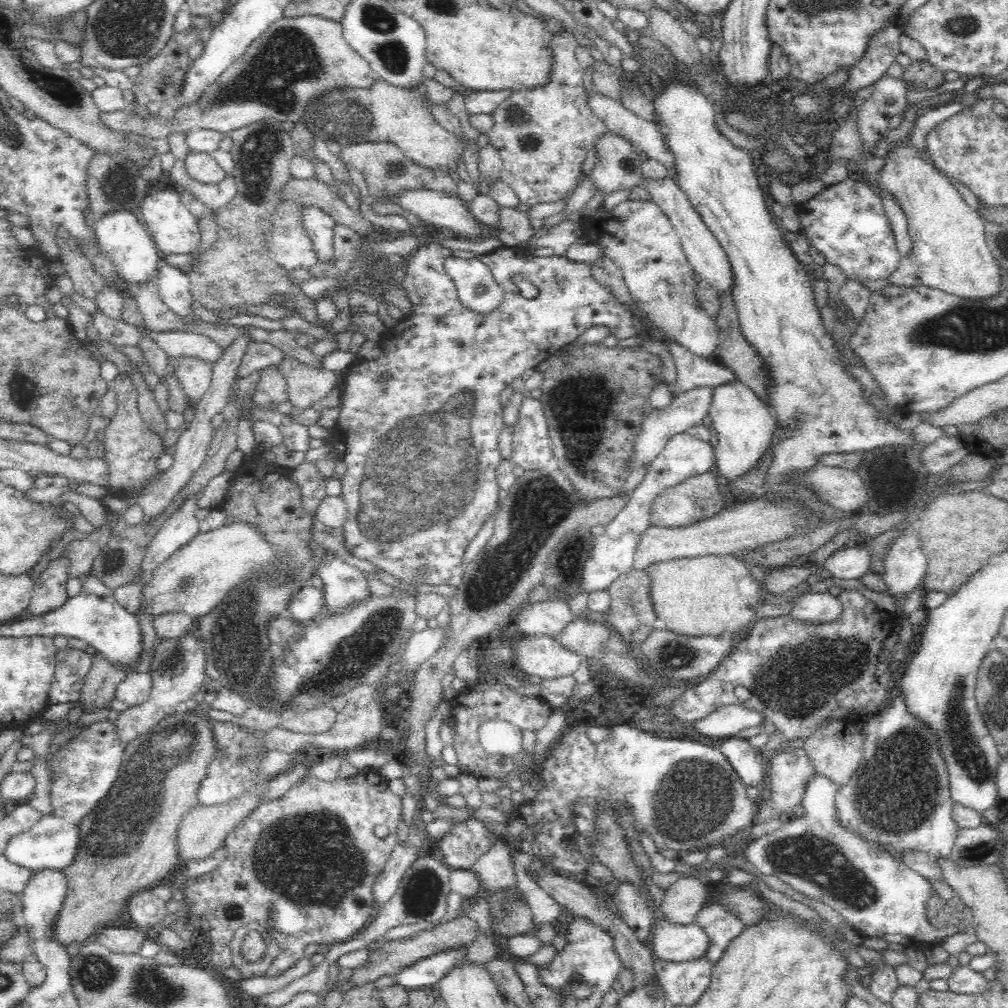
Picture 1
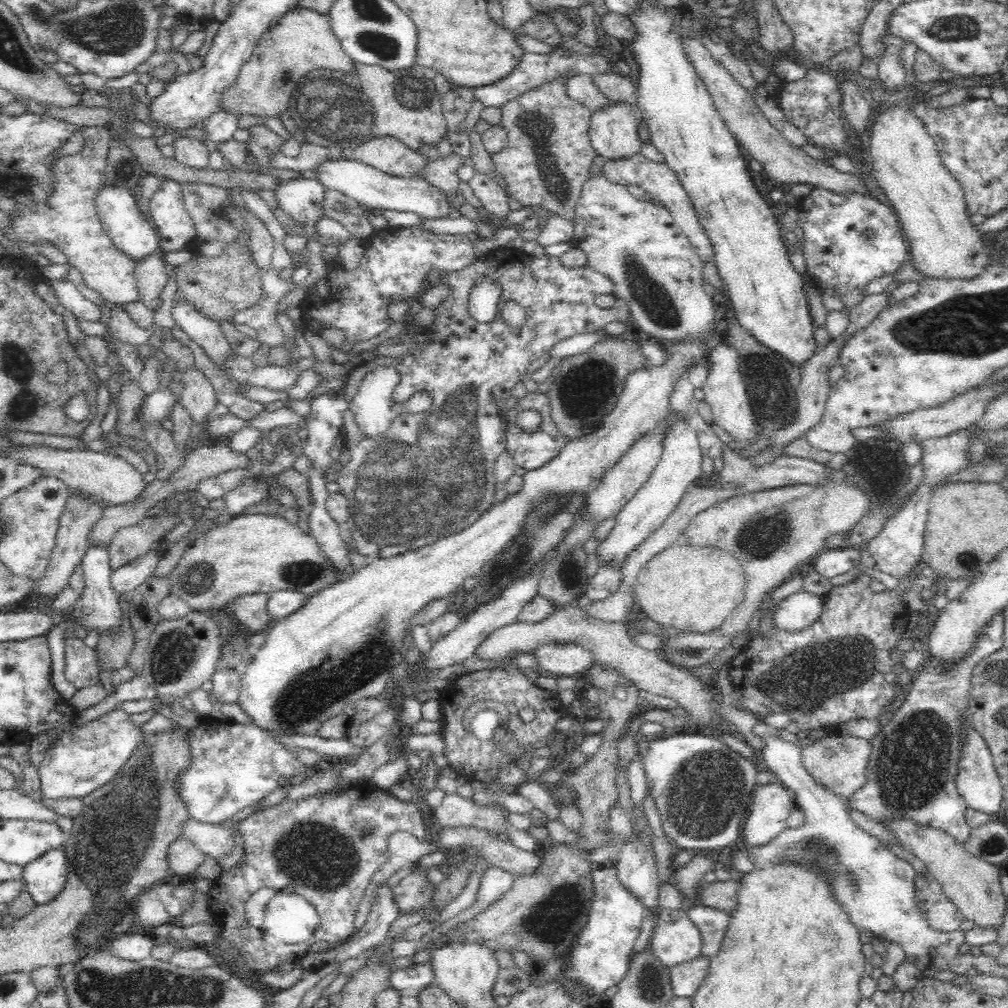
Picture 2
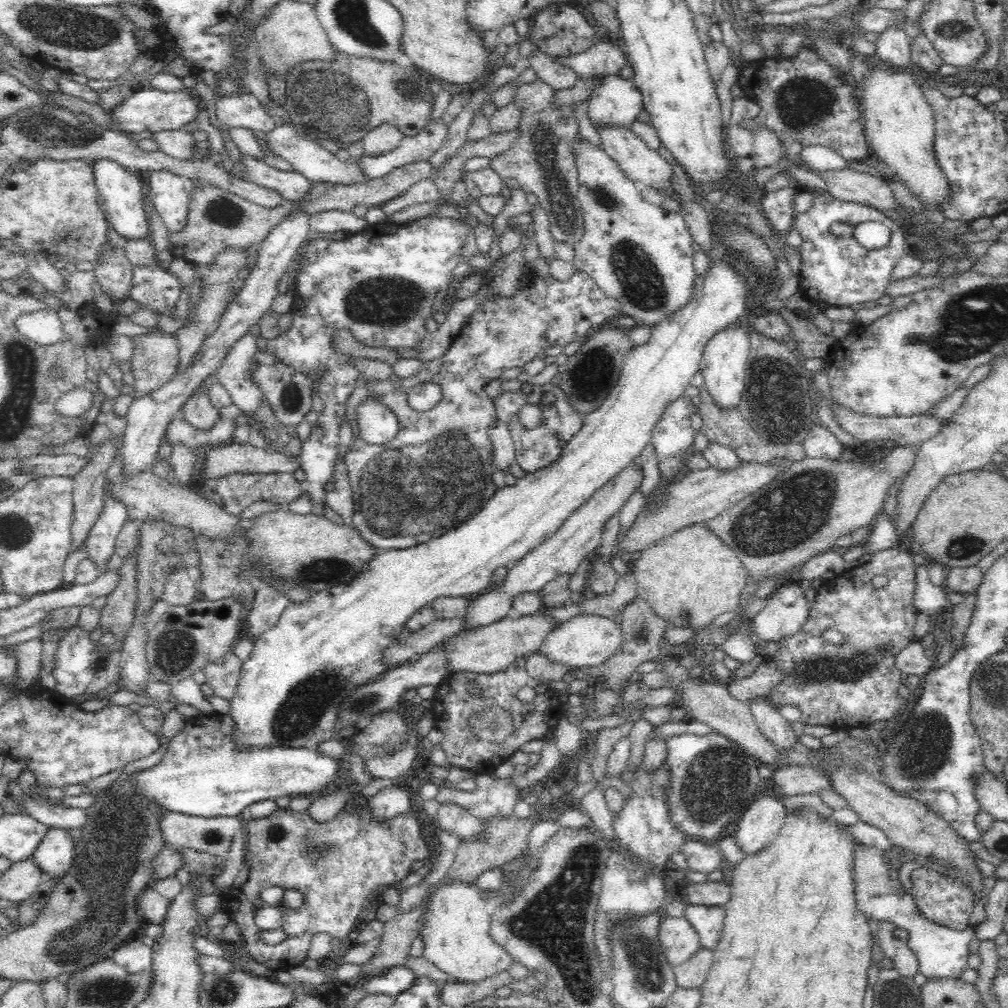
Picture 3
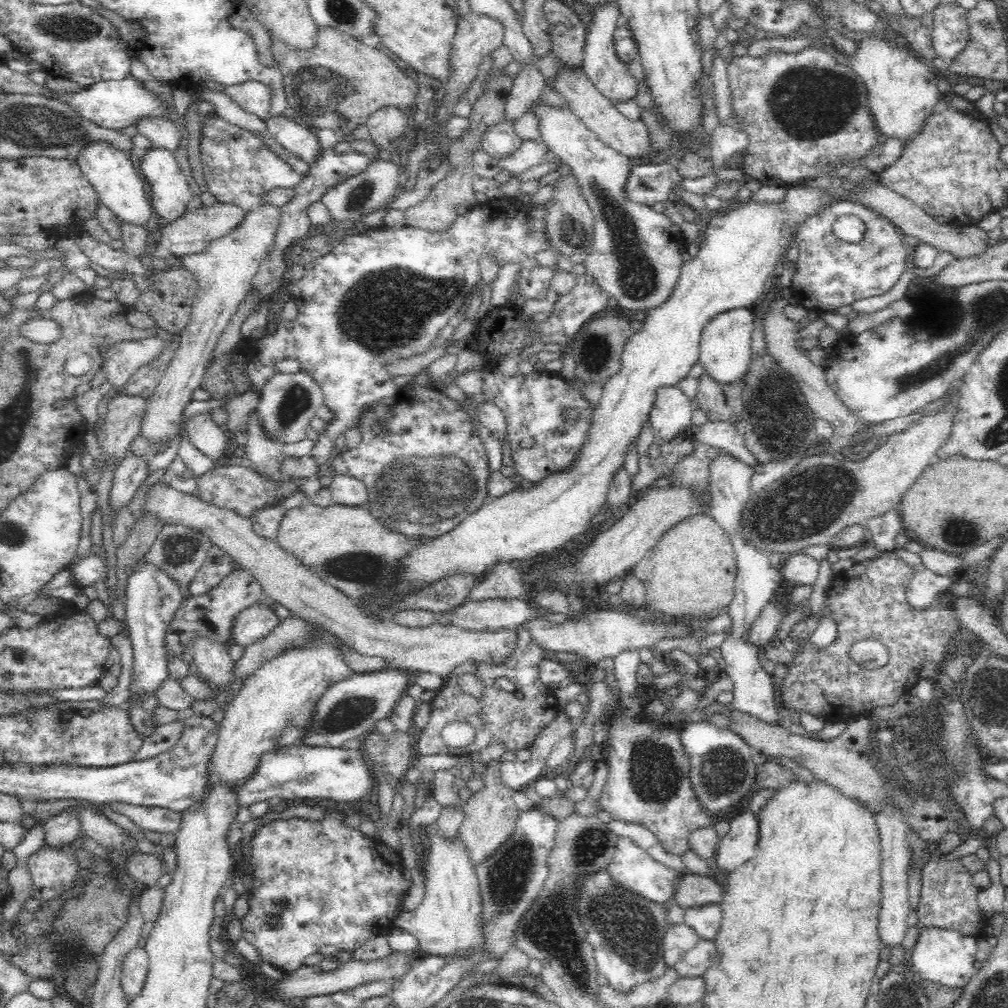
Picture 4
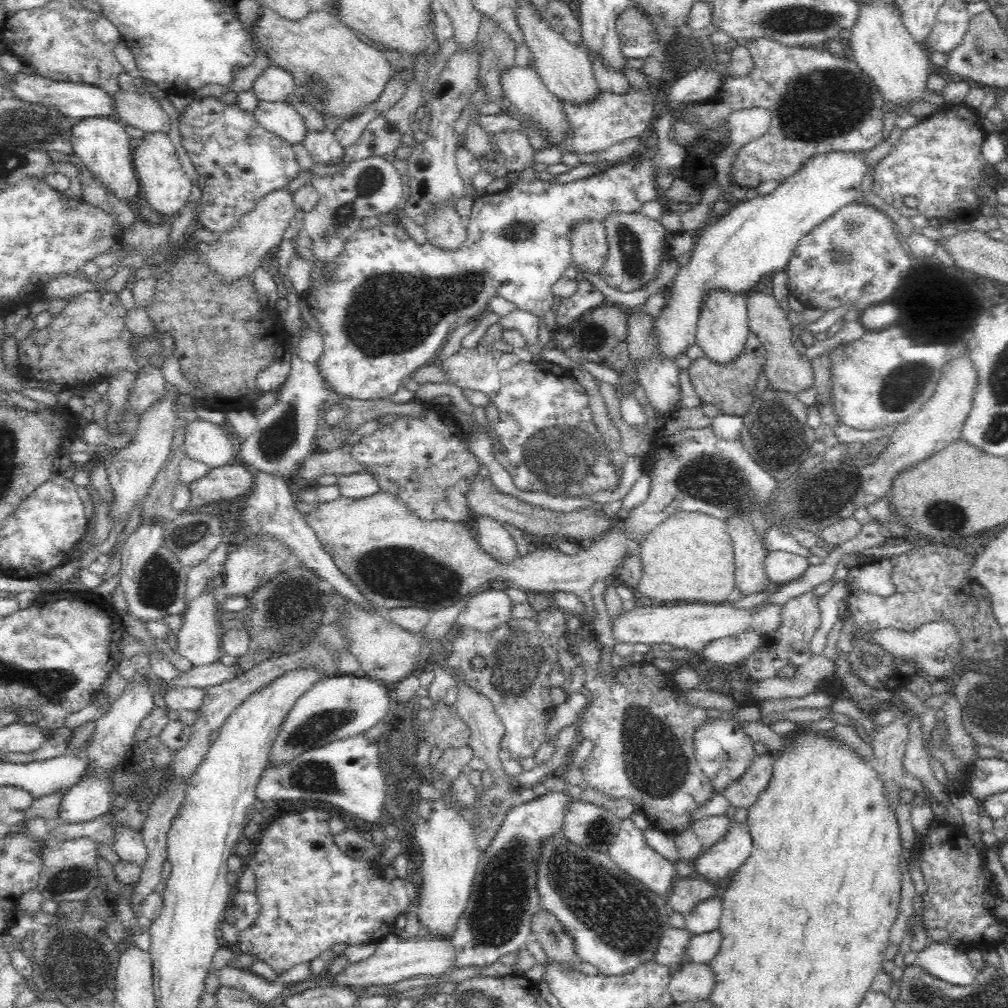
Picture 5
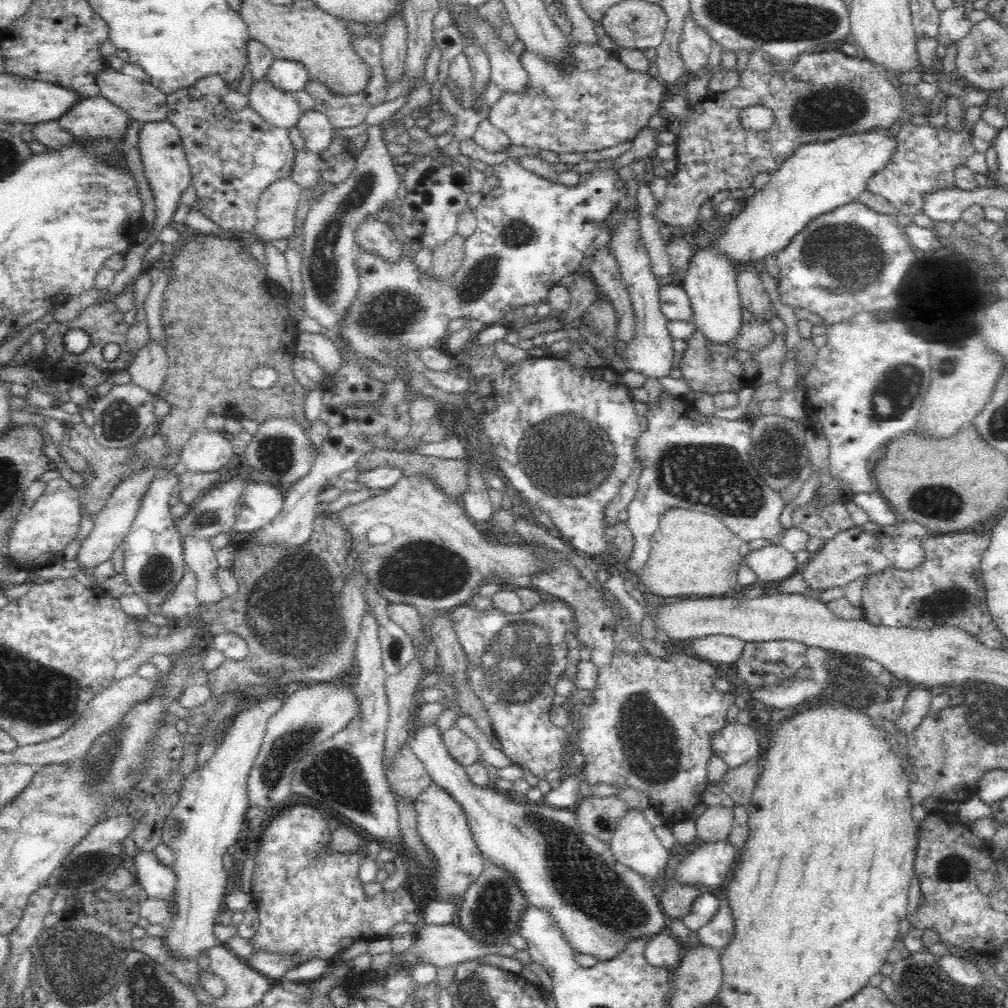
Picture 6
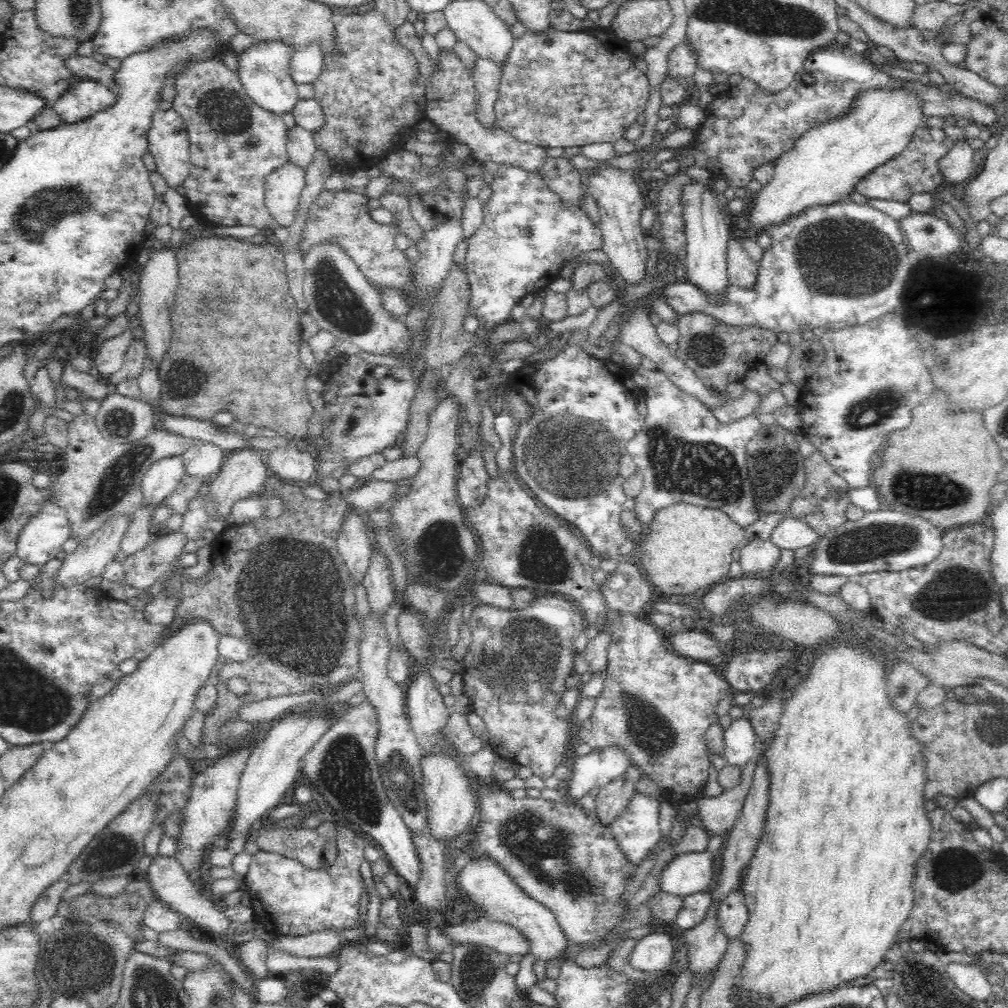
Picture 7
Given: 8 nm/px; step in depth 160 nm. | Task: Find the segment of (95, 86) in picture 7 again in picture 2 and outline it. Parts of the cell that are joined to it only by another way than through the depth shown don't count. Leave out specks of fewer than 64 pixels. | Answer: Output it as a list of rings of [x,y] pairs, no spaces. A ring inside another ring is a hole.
[[[103,187],[96,196],[97,215],[102,230],[108,235],[114,248],[117,248],[135,265],[160,252],[159,238],[148,218],[145,218],[137,205],[136,199],[127,190],[115,187]]]

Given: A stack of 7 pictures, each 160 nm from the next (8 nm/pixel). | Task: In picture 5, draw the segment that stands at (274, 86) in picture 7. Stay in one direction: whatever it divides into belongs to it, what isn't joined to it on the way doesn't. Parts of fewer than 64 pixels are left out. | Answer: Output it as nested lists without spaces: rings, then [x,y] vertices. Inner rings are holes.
[[[260,100],[252,112],[266,130],[278,135],[292,146],[304,140],[306,125],[290,102]]]

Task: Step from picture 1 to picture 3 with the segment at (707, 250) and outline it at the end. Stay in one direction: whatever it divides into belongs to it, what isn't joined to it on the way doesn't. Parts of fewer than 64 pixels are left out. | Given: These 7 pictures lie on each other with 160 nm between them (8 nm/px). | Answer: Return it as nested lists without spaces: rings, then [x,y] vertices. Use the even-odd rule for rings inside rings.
[[[598,126],[596,131],[599,134],[601,146],[610,158],[617,162],[617,166],[622,169],[626,178],[632,180],[635,184],[644,184],[647,187],[655,188],[664,195],[673,190],[671,185],[672,167],[670,163],[664,160],[655,149],[650,149],[648,145],[630,128],[618,126]]]

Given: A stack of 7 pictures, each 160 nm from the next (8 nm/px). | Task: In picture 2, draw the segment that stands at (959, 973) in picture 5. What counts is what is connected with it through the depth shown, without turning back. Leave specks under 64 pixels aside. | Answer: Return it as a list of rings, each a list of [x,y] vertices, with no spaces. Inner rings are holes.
[[[759,720],[752,729],[753,739],[763,740],[759,748],[759,756],[766,770],[774,772],[780,782],[794,795],[794,805],[804,812],[804,822],[798,828],[786,827],[784,831],[778,833],[772,840],[766,841],[761,845],[741,845],[746,850],[748,861],[762,870],[769,865],[798,865],[806,867],[810,871],[816,871],[820,877],[826,879],[826,885],[830,889],[830,899],[836,901],[842,913],[846,914],[848,921],[854,927],[866,929],[876,935],[876,937],[889,940],[891,943],[898,943],[903,948],[907,957],[914,957],[916,968],[923,974],[930,972],[929,964],[932,963],[932,952],[938,944],[950,944],[952,952],[950,956],[956,956],[958,946],[964,942],[964,931],[956,930],[953,932],[938,932],[926,925],[919,910],[917,900],[917,876],[912,864],[906,860],[900,860],[887,845],[876,837],[869,835],[860,829],[848,815],[846,810],[845,798],[830,791],[822,783],[818,783],[814,777],[804,768],[801,761],[801,748],[790,741],[786,741],[778,735],[780,729],[776,729]]]

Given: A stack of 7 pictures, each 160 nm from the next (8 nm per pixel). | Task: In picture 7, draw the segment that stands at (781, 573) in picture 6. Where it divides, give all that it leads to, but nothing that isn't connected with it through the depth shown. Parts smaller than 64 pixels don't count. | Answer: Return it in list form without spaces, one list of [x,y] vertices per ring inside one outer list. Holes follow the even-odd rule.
[[[769,538],[765,540],[747,540],[740,546],[739,563],[745,575],[772,574],[770,568],[776,563],[779,556],[780,549]]]

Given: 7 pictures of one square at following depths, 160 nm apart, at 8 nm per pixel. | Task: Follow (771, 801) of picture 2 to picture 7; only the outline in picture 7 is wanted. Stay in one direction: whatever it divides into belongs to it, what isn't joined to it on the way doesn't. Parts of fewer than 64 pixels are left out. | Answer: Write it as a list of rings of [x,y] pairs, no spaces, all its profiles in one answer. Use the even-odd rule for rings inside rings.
[[[686,852],[675,857],[663,870],[659,879],[660,891],[682,898],[695,894],[696,892],[707,891],[712,884],[714,876],[714,864],[717,854],[710,852]]]

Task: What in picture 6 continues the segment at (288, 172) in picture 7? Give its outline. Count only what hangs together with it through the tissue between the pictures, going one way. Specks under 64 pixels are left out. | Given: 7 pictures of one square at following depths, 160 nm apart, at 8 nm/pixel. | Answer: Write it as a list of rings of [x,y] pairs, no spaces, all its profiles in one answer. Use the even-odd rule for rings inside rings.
[[[291,176],[270,184],[260,195],[256,211],[257,223],[245,240],[255,238],[266,243],[280,238],[288,239],[295,227],[300,199],[301,187]]]

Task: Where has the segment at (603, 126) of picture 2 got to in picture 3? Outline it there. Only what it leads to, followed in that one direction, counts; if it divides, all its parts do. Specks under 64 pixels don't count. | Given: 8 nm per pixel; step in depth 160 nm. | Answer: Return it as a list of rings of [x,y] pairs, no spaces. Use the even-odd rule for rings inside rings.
[[[594,74],[596,86],[589,96],[588,116],[595,128],[630,128],[643,107],[643,96],[634,80],[619,74]]]

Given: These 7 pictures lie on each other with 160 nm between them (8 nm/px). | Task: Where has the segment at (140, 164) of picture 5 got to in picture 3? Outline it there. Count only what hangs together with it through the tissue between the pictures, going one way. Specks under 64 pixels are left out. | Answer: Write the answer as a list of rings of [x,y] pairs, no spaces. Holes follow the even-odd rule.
[[[150,171],[151,203],[167,226],[168,232],[180,232],[186,226],[190,204],[190,186],[186,178],[170,171]]]

